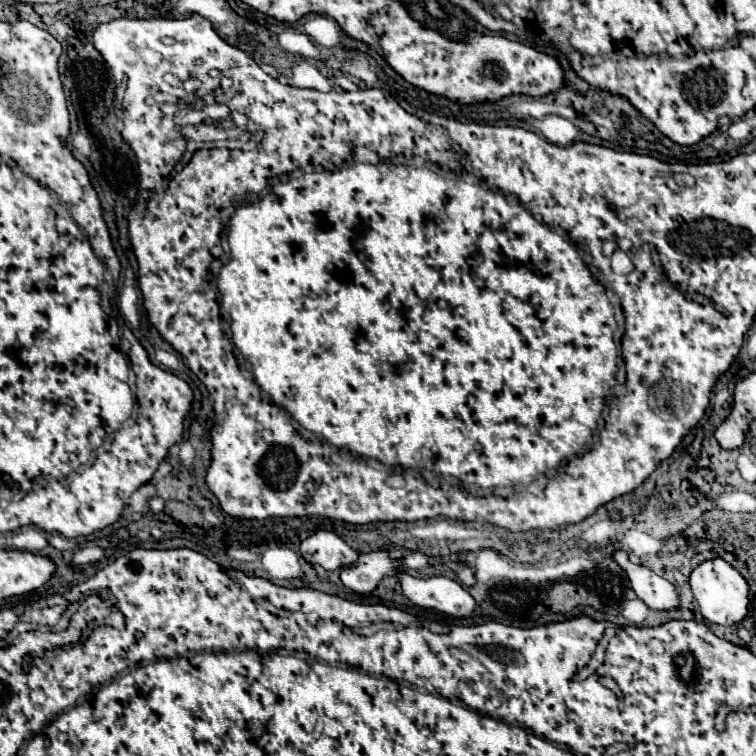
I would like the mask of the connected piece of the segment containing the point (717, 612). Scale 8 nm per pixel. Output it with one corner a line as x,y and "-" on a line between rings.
724,558
704,560
702,564
698,564
690,574
690,586
692,586
694,598
702,606
702,616
706,622
734,624
748,614
750,586
744,580
744,576
734,566
730,566

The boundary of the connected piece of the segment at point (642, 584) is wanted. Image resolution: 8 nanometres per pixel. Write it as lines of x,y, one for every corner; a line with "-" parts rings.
616,550
612,554
612,558
626,572
634,592
648,608
670,610
670,608
678,606
676,590
668,580
660,578
658,574
648,570
648,566
644,566
644,564
634,564
628,558
628,552
624,552
624,550

